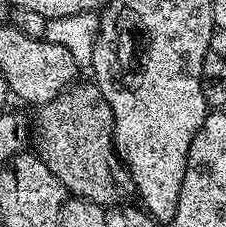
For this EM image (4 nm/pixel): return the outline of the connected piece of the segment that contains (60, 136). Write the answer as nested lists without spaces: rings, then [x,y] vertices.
[[[81,81],[73,84],[52,102],[39,107],[36,118],[36,142],[40,145],[38,156],[58,176],[69,195],[85,198],[95,206],[103,208],[116,208],[121,205],[123,198],[132,198],[136,192],[136,185],[132,183],[130,172],[116,155],[114,142],[114,112],[110,112],[110,104],[102,96],[100,89],[91,81]]]

